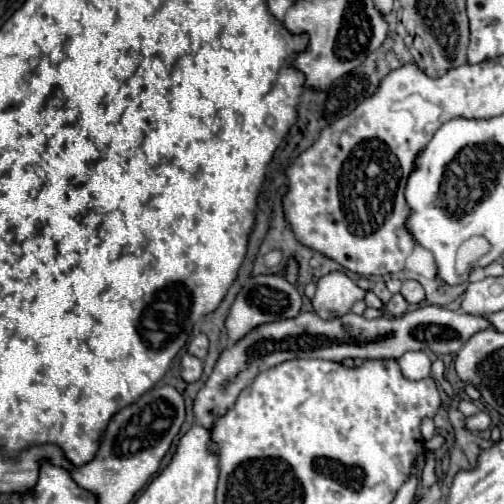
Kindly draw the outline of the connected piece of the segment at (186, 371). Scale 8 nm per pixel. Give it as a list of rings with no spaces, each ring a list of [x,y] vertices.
[[[183,354],[181,358],[181,378],[191,384],[191,382],[197,382],[203,374],[203,362],[197,360],[195,356],[189,356],[189,354]]]

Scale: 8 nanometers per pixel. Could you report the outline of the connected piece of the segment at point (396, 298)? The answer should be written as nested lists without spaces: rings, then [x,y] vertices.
[[[393,294],[393,298],[391,298],[385,306],[387,306],[387,312],[393,314],[393,316],[401,316],[401,314],[405,314],[407,308],[409,308],[407,300],[405,300],[401,294]]]

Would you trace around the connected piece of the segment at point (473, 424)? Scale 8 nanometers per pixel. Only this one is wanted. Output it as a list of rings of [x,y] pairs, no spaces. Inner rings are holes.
[[[479,412],[479,414],[471,416],[471,418],[467,418],[467,428],[469,430],[485,430],[489,426],[491,426],[491,416],[485,414],[485,412]]]

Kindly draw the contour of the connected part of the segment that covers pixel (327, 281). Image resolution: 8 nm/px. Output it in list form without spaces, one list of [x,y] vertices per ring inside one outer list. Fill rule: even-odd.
[[[329,272],[319,278],[311,304],[321,318],[329,320],[347,314],[363,296],[365,290],[361,290],[345,272]]]

